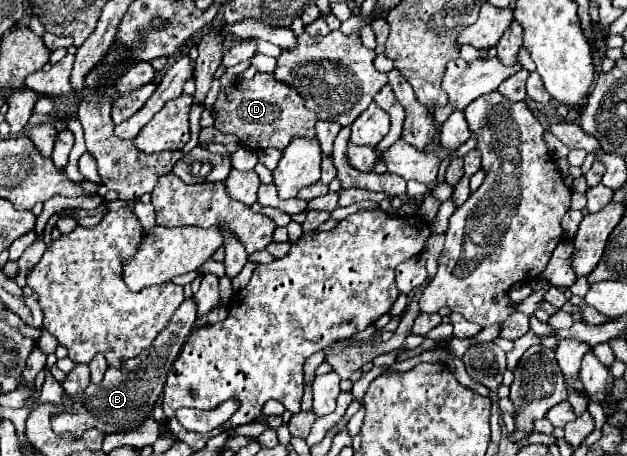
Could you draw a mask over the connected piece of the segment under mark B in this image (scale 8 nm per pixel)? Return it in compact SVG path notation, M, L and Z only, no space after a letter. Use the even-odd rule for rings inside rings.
M185 299L177 309L177 313L169 319L169 325L155 337L153 345L145 349L141 355L123 361L121 367L109 367L99 385L95 383L87 385L83 401L75 401L71 395L65 393L61 401L63 411L51 417L53 431L57 435L69 433L73 439L79 439L87 429L97 429L103 435L109 435L109 433L127 433L139 427L149 417L155 401L163 393L167 373L173 367L175 359L179 357L195 319L197 319L197 307L193 305L193 299Z

